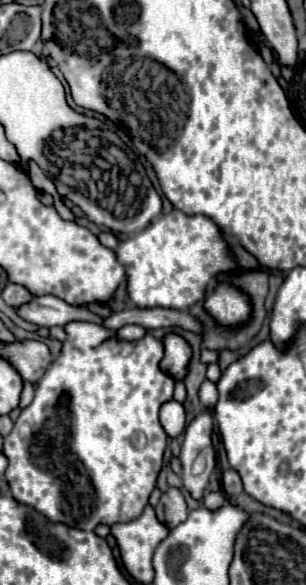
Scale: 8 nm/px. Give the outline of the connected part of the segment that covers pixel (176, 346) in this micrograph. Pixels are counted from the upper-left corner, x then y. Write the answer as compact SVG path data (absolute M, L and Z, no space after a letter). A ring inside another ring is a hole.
M169 332L161 338L165 354L161 360L161 370L165 374L169 374L175 382L185 380L185 376L189 374L189 362L193 358L193 348L191 344L177 332Z

